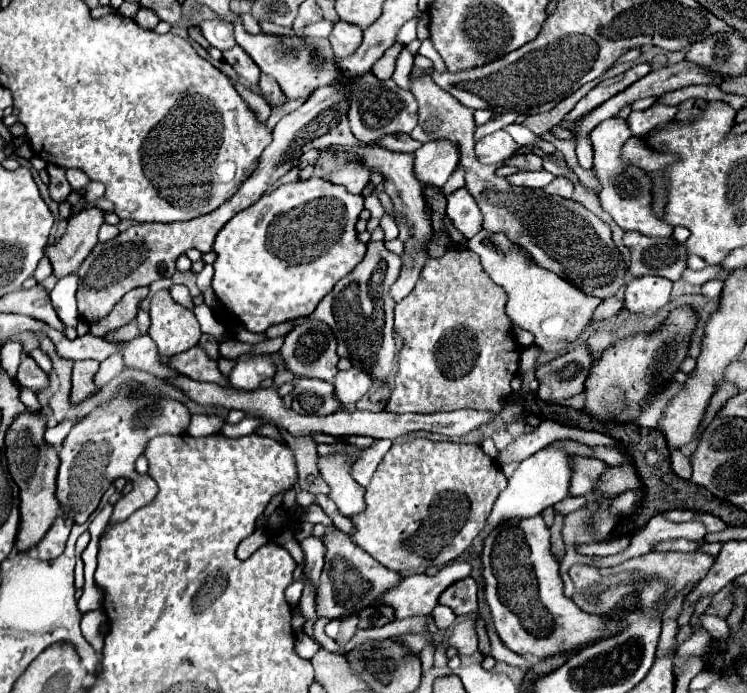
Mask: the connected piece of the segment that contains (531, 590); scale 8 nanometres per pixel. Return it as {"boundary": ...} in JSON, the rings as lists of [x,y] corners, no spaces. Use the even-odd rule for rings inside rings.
{"boundary":[[[541,514],[499,524],[485,538],[479,558],[483,562],[485,602],[489,604],[495,632],[515,654],[533,654],[541,660],[569,656],[599,640],[617,636],[627,628],[625,622],[609,616],[585,614],[573,600],[565,598],[559,562],[551,556],[549,528]]]}

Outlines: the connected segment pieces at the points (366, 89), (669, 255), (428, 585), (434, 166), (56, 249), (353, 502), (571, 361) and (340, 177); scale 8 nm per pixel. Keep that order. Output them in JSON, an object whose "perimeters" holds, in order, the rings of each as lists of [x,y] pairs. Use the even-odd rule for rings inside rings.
{"perimeters":[[[[365,74],[349,84],[349,122],[353,136],[365,144],[377,144],[387,134],[411,134],[417,124],[417,100],[411,92],[401,90],[393,80],[377,80]]],[[[625,232],[623,242],[631,250],[629,272],[633,276],[655,274],[671,282],[681,280],[687,268],[687,248],[671,236],[649,238],[639,232]]],[[[453,562],[441,568],[435,576],[405,576],[399,580],[397,586],[383,592],[378,601],[391,606],[397,620],[411,616],[429,616],[437,604],[437,596],[455,580],[469,576],[469,572],[471,566],[467,562]]],[[[447,140],[423,144],[423,148],[415,152],[415,178],[423,186],[441,188],[457,168],[457,160],[457,148],[453,148]]],[[[89,208],[69,218],[65,234],[45,248],[45,256],[53,266],[53,276],[63,278],[69,272],[77,272],[79,264],[97,244],[97,232],[103,224],[103,210]]],[[[347,444],[343,450],[329,456],[319,456],[317,460],[319,474],[329,486],[327,496],[337,504],[343,516],[353,516],[361,512],[361,508],[365,508],[365,488],[351,476],[351,466],[359,460],[361,452],[363,448]]],[[[579,344],[575,350],[569,350],[563,356],[539,366],[535,376],[539,380],[539,398],[545,402],[565,400],[583,392],[583,380],[591,370],[591,354],[587,344]]],[[[345,160],[343,166],[329,176],[329,180],[333,184],[345,186],[347,192],[351,192],[351,194],[361,194],[369,182],[369,176],[371,176],[371,172],[365,170],[359,162],[347,162]]]]}

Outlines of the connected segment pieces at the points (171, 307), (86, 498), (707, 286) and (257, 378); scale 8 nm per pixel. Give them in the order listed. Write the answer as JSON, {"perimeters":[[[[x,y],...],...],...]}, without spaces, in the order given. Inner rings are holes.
{"perimeters":[[[[161,290],[151,298],[149,334],[159,354],[169,358],[193,348],[201,338],[201,328],[189,308],[177,304],[167,290]]],[[[121,388],[119,396],[105,406],[97,406],[85,420],[77,422],[59,450],[59,472],[57,472],[57,500],[63,514],[73,524],[83,524],[99,506],[101,496],[107,492],[113,480],[133,478],[135,462],[145,452],[151,438],[161,434],[185,434],[189,426],[189,410],[175,400],[153,400],[153,398],[129,398],[129,388]]],[[[709,280],[701,286],[701,292],[707,300],[715,300],[719,294],[721,294],[721,288],[723,288],[723,282],[721,280]]],[[[259,354],[247,360],[237,360],[227,380],[235,390],[257,390],[259,384],[271,376],[275,376],[273,358],[269,354]]]]}

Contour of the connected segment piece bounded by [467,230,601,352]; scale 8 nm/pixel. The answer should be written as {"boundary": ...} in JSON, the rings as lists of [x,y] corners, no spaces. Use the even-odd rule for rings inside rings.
{"boundary":[[[481,230],[469,240],[467,248],[471,248],[481,258],[485,274],[505,290],[505,312],[513,326],[531,332],[535,336],[535,344],[541,350],[561,352],[567,344],[585,336],[589,322],[593,320],[593,312],[601,304],[599,298],[583,294],[567,280],[537,266],[523,248],[517,250],[517,244],[513,244],[505,232]]]}

